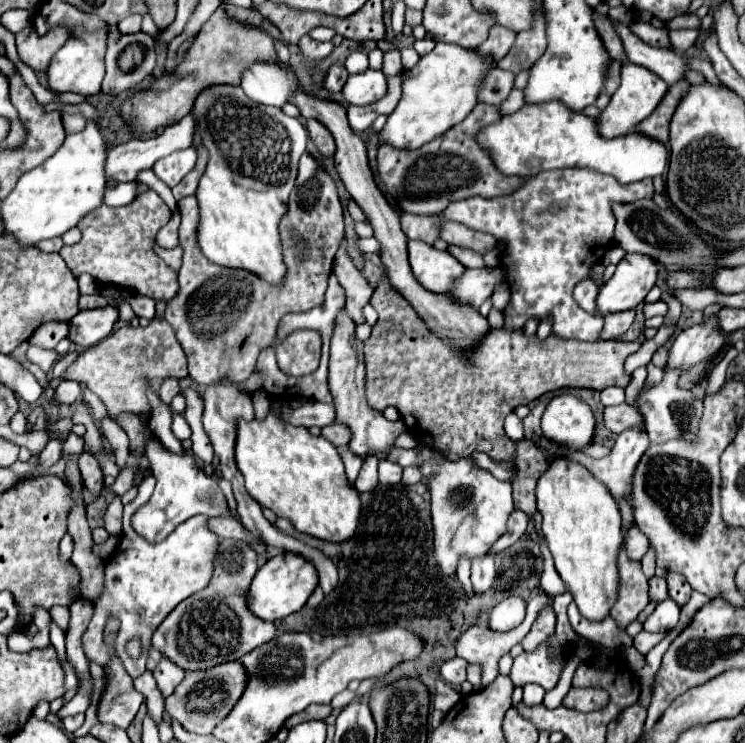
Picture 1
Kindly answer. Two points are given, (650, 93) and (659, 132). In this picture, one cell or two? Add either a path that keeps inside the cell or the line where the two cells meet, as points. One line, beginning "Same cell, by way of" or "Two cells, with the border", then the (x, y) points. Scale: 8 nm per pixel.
Two cells, with the border (632, 132), (632, 129), (638, 123), (649, 117), (652, 111), (658, 107), (658, 103), (666, 96), (669, 86)

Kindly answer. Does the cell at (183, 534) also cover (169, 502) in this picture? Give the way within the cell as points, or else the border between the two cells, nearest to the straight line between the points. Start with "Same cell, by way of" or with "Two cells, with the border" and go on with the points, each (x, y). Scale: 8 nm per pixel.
Two cells, with the border (141, 537), (147, 539), (148, 543), (161, 543), (178, 525), (187, 521), (190, 517), (205, 515), (209, 519)

